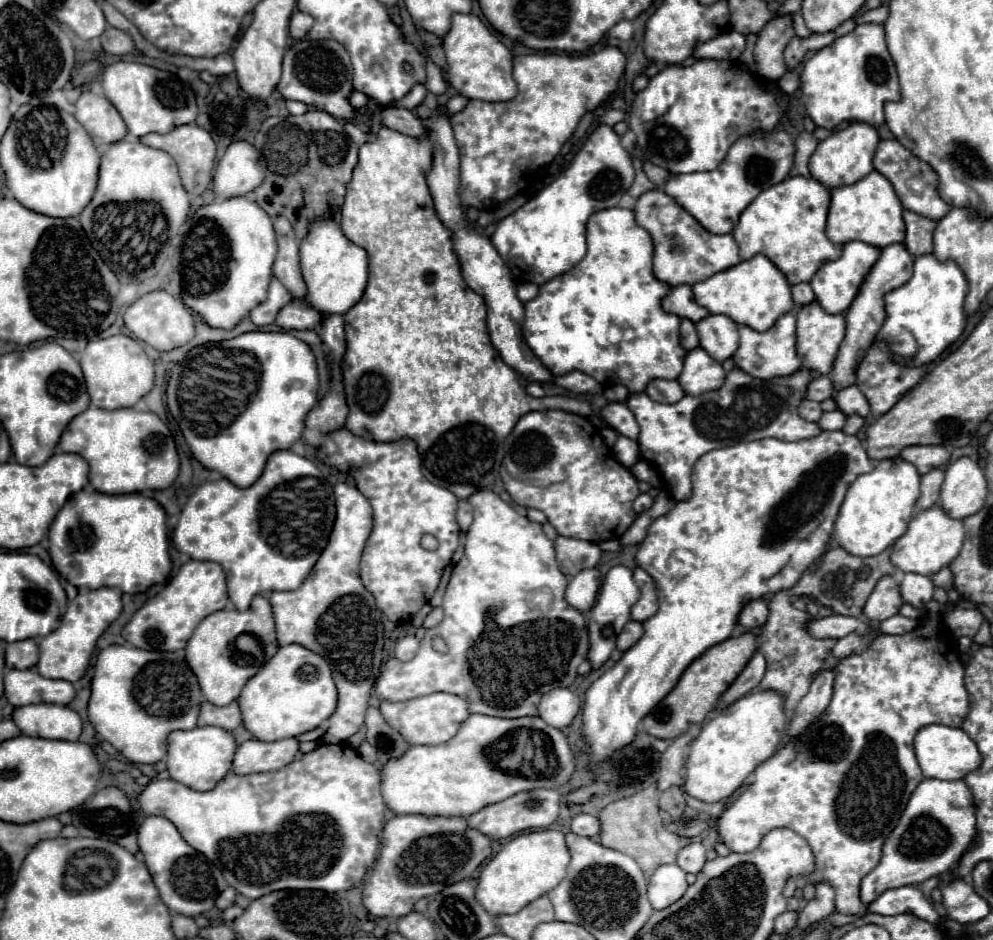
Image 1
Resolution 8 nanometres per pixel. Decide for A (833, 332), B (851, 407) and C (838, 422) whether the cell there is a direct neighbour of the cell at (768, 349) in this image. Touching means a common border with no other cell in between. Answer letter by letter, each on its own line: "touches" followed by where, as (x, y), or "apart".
A: touches (795, 339)
B: apart
C: apart

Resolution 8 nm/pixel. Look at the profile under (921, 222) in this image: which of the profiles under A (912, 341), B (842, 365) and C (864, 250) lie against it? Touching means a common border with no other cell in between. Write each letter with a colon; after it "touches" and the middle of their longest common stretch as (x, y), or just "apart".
A: touches (923, 254)
B: touches (908, 250)
C: apart

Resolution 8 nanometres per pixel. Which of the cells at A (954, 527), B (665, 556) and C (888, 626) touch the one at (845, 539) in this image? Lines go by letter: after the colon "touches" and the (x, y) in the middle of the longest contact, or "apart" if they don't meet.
A: touches (905, 531)
B: touches (844, 498)
C: apart

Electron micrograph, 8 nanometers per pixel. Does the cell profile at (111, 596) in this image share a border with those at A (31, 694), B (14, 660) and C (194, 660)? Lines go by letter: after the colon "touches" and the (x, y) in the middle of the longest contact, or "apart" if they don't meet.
A: touches (52, 678)
B: touches (38, 652)
C: apart

